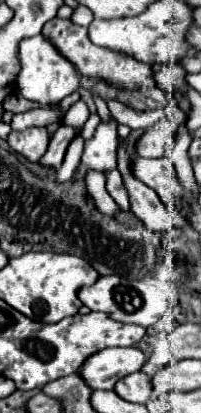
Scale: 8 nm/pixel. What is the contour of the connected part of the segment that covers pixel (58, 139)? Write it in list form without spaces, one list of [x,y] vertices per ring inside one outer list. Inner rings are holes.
[[[61,124],[59,130],[53,134],[53,138],[51,138],[51,142],[49,142],[49,148],[47,148],[45,156],[41,158],[41,164],[43,164],[43,166],[59,168],[61,162],[63,162],[63,156],[65,156],[65,152],[67,152],[69,142],[71,142],[77,134],[81,134],[79,128],[71,128],[71,126]]]

